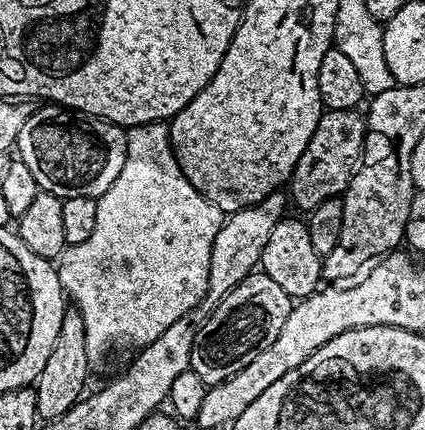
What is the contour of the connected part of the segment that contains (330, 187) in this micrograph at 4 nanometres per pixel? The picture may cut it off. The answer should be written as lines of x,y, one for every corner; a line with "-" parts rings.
324,110
323,116
317,121
313,137
309,137
309,145
305,145
305,153
301,153
291,174
290,202
294,206
296,203
303,213
310,213
326,199
342,196
363,158
363,138
366,132
367,120
358,110

